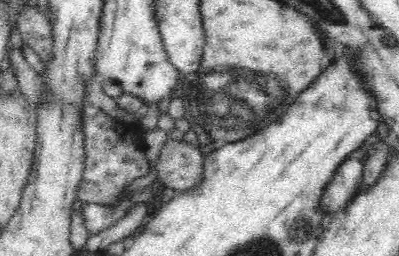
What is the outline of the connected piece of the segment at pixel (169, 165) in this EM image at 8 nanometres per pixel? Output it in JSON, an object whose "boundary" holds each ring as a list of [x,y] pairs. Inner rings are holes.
{"boundary":[[[168,139],[159,152],[157,175],[164,187],[176,193],[194,190],[202,184],[204,155],[200,147]]]}

